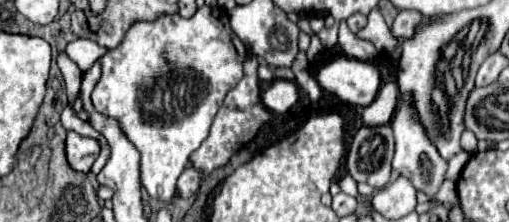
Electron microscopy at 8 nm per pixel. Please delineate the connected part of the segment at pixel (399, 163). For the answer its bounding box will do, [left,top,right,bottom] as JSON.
[391,93,447,195]

